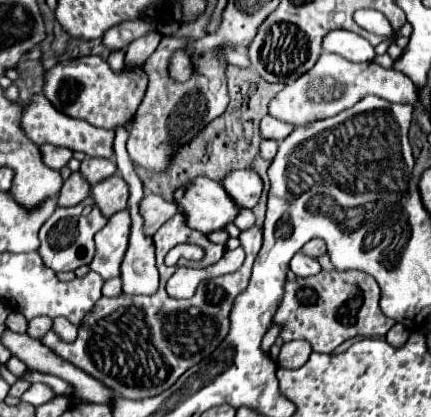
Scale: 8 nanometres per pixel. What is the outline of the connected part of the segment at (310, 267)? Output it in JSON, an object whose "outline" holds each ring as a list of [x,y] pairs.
{"outline":[[[297,253],[293,259],[291,259],[291,271],[297,275],[297,277],[309,277],[309,275],[317,275],[321,271],[321,265],[317,259],[305,255],[305,253]]]}

